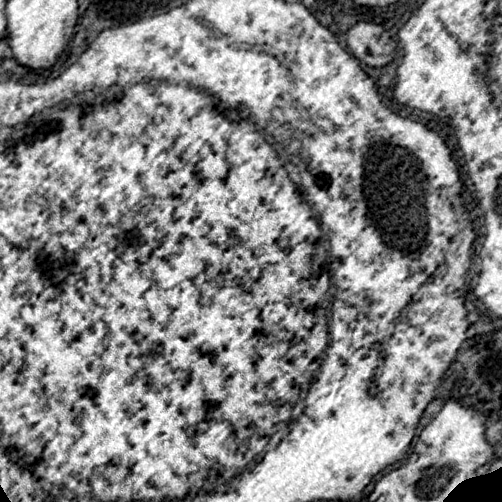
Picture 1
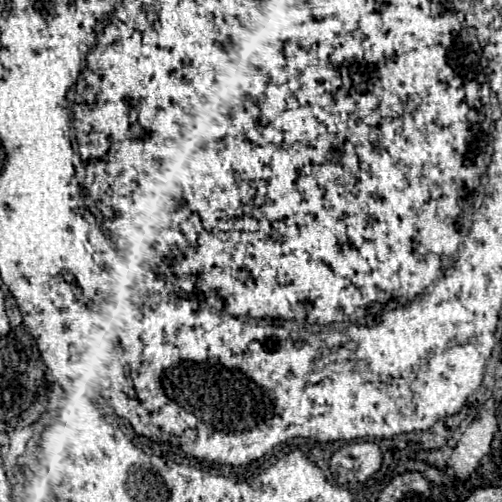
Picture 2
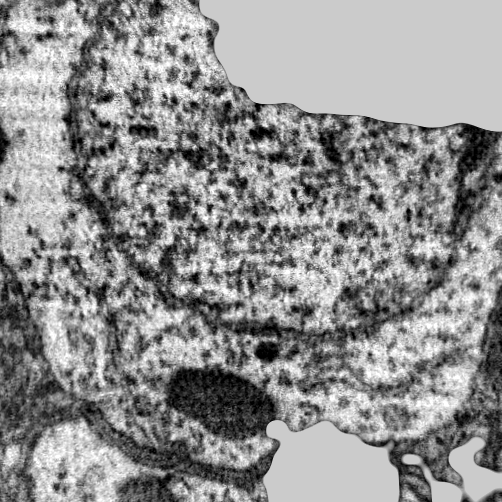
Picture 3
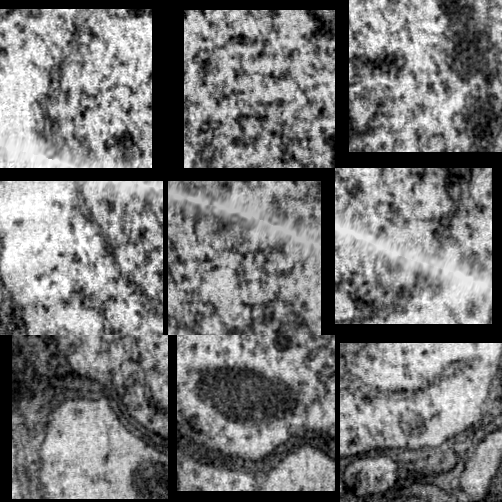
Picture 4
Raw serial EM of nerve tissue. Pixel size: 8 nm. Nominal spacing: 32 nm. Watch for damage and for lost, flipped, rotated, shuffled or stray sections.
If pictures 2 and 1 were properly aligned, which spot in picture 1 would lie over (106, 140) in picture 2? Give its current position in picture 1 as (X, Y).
(238, 435)

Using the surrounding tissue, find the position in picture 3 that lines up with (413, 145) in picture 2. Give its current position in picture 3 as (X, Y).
(411, 150)

